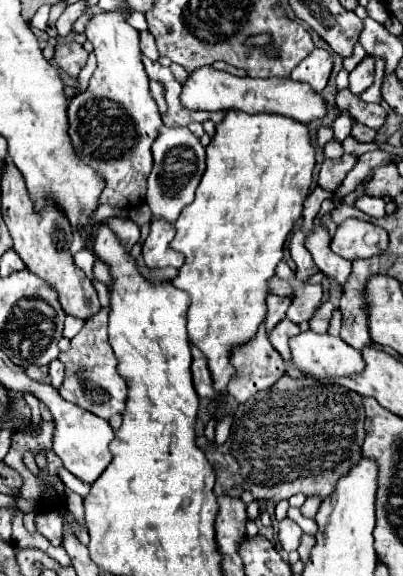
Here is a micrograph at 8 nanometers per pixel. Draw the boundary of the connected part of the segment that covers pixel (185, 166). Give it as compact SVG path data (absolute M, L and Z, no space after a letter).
M161 127L159 137L153 143L153 171L147 179L147 205L155 219L175 223L185 205L193 201L195 189L205 173L205 147L187 127Z

